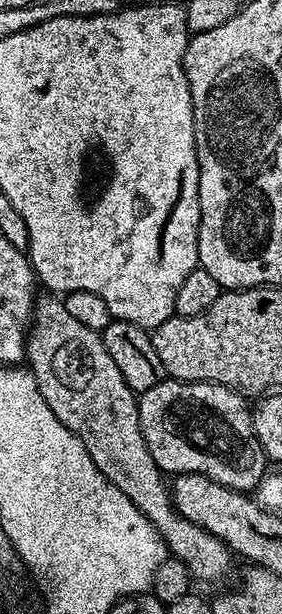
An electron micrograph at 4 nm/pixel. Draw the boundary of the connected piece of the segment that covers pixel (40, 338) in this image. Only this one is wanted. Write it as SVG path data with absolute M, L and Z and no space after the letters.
M45 294L42 300L40 297L36 301L33 310L25 341L25 355L27 367L37 380L39 394L43 394L43 402L51 406L51 414L55 414L55 418L59 418L59 422L63 422L67 430L71 430L81 439L83 446L87 446L87 454L91 454L91 462L95 462L103 475L116 488L123 490L123 494L127 494L127 498L131 498L131 502L159 530L159 534L165 539L168 555L181 560L194 581L223 579L233 568L234 553L229 551L222 540L215 538L215 534L195 526L195 522L187 522L187 518L183 518L183 514L179 514L171 503L170 485L155 458L151 458L147 442L141 433L138 397L129 389L127 382L123 382L123 374L119 374L111 354L107 354L102 333L87 330L87 326L83 326L73 315L67 314L64 299Z

